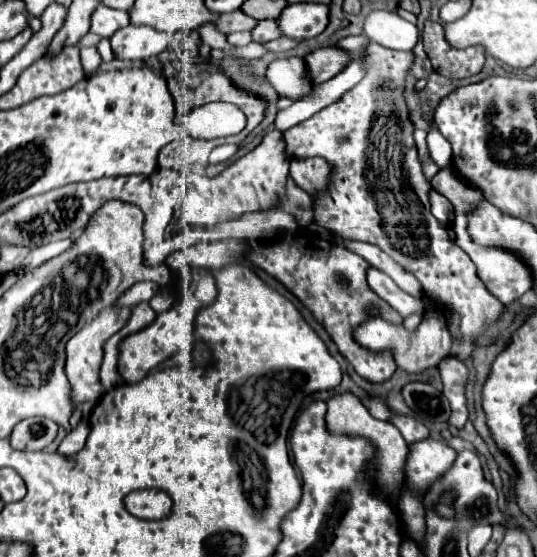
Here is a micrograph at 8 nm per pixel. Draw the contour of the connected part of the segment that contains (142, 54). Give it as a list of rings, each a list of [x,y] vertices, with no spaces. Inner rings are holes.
[[[128,26],[112,38],[112,52],[118,60],[146,60],[158,56],[168,46],[164,32],[146,26]]]

